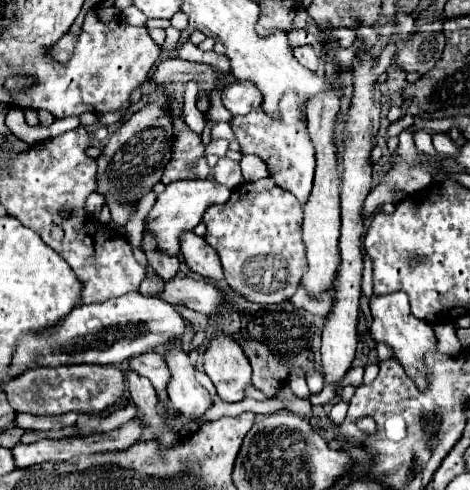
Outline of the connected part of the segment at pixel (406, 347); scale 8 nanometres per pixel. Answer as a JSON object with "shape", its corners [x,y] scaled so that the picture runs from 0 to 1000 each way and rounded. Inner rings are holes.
{"shape":[[[838,596],[838,600],[791,600],[787,608],[787,637],[791,637],[791,665],[787,665],[787,686],[796,698],[821,698],[838,714],[838,731],[860,747],[864,763],[894,788],[906,788],[906,747],[902,747],[902,722],[915,714],[928,714],[928,690],[919,669],[877,645],[872,637],[872,616],[864,596]]]}

